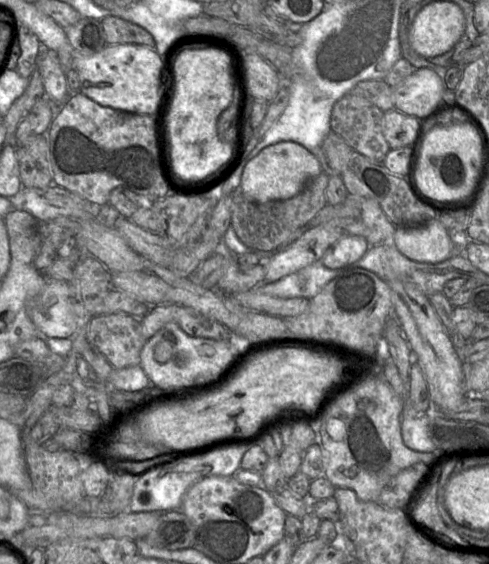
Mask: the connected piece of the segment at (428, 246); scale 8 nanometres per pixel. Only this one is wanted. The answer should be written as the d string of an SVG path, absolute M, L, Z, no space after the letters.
M438 217L422 226L396 227L393 241L404 256L416 262L435 264L459 253Z

